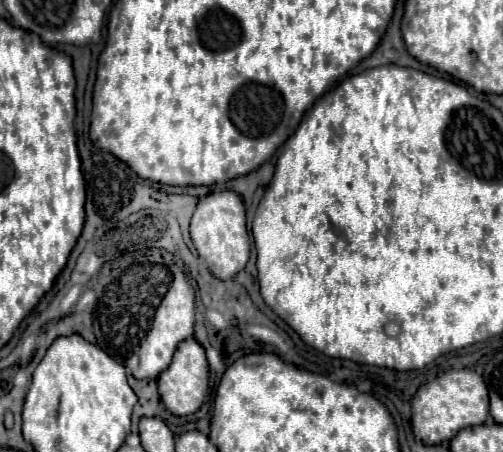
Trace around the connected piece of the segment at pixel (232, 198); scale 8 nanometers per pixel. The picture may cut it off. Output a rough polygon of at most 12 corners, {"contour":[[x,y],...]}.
{"contour":[[234,190],[200,198],[190,236],[220,280],[250,258],[246,208]]}

